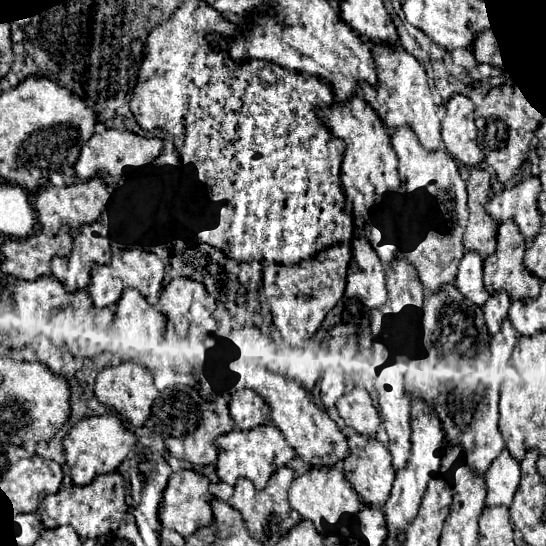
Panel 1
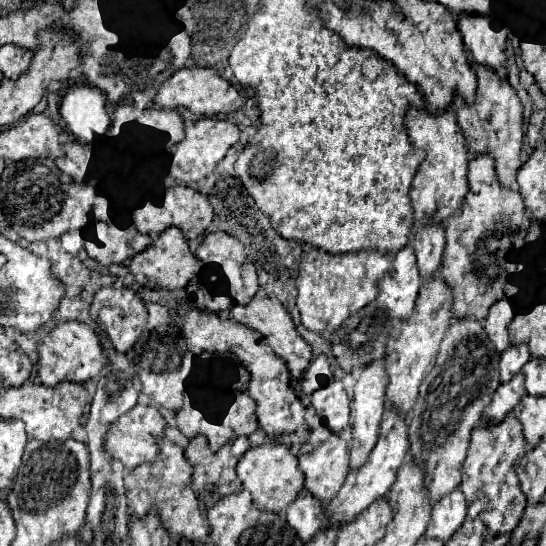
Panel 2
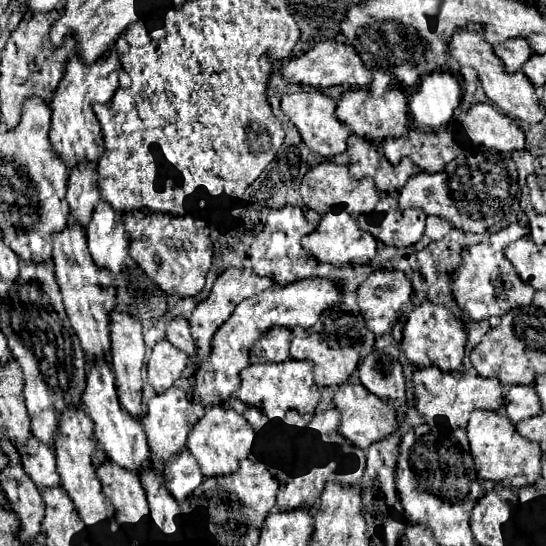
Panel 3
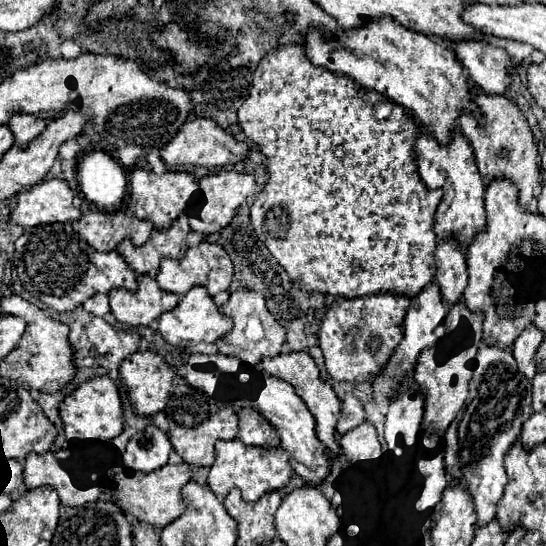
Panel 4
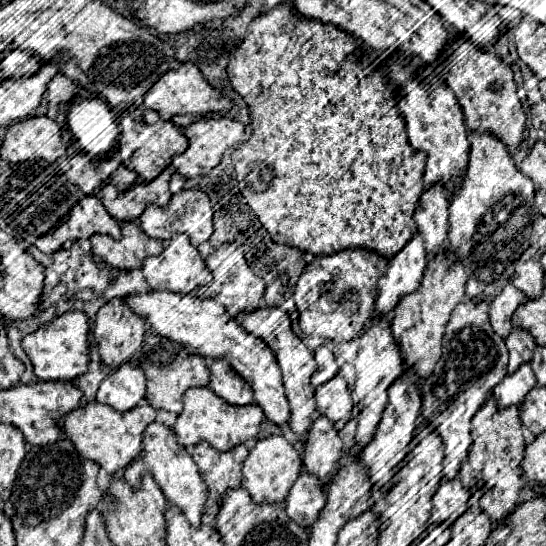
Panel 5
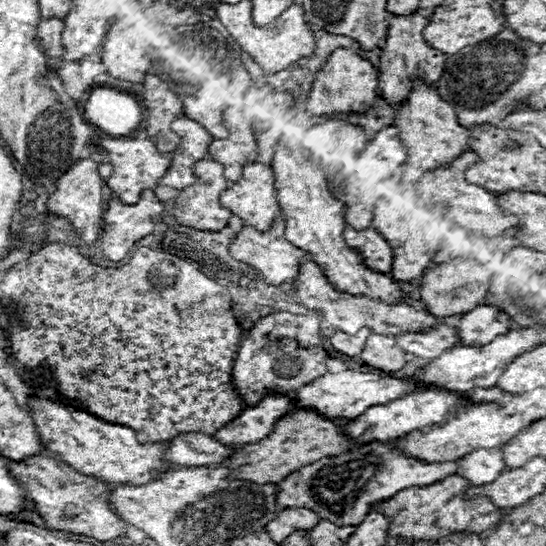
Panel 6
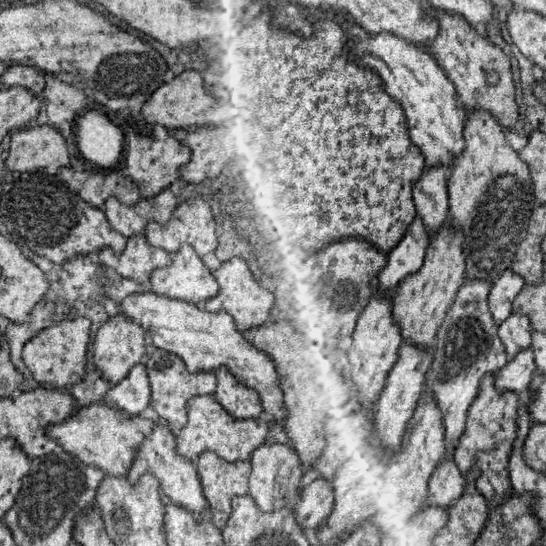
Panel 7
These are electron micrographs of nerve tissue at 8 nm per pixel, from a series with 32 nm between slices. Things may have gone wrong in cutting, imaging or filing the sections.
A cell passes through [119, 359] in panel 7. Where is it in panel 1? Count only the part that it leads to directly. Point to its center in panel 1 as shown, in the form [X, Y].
[128, 390]

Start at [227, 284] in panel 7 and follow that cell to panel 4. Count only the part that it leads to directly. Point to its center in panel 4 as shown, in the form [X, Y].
[257, 335]

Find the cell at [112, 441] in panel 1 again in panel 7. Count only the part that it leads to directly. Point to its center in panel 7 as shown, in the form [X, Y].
[57, 357]

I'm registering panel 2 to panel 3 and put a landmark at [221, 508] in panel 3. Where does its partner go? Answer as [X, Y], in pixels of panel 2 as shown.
[263, 541]

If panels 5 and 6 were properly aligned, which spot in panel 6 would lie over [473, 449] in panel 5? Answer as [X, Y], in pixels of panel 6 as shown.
[433, 490]

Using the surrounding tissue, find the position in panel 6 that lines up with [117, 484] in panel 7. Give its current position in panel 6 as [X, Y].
[472, 141]

